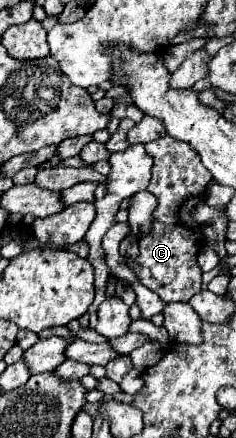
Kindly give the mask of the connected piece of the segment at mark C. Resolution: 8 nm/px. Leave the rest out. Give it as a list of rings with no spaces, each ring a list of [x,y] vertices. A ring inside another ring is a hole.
[[[171,136],[149,142],[147,154],[153,156],[153,176],[147,186],[157,196],[159,206],[155,210],[155,222],[149,236],[139,240],[139,258],[135,274],[139,280],[159,294],[163,302],[187,302],[195,292],[201,290],[201,270],[197,254],[204,244],[204,236],[197,222],[191,220],[189,212],[199,204],[207,192],[207,184],[213,178],[211,172],[201,164],[199,154],[187,142],[179,142]]]

